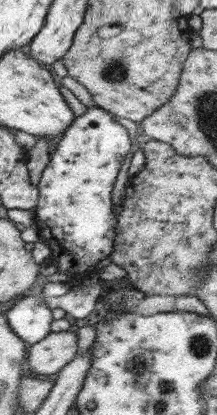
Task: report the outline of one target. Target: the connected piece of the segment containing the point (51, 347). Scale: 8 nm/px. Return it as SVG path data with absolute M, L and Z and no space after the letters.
M51 332L43 341L29 347L28 364L35 374L58 374L72 364L80 352L78 332Z

